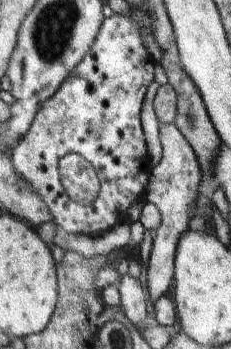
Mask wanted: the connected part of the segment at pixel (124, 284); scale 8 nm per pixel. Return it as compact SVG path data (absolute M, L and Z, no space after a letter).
M126 273L121 277L117 288L126 317L136 327L144 327L145 324L148 324L150 315L146 311L146 297L140 281Z

